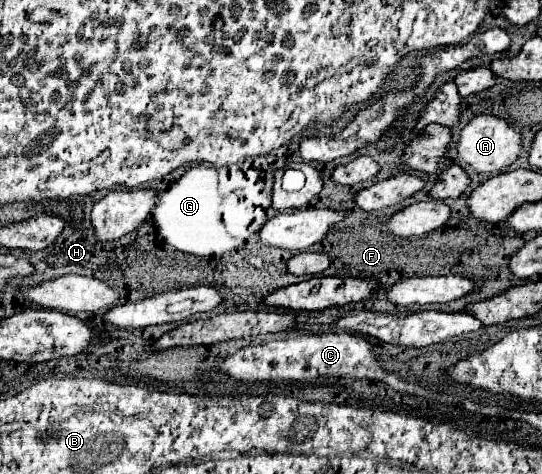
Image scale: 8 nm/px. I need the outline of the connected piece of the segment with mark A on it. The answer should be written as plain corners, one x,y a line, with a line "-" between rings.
477,115
461,131
459,161
471,165
475,171
481,173
503,173
517,161
521,147
523,147
523,137
517,131
513,131
507,125
507,121
493,115

